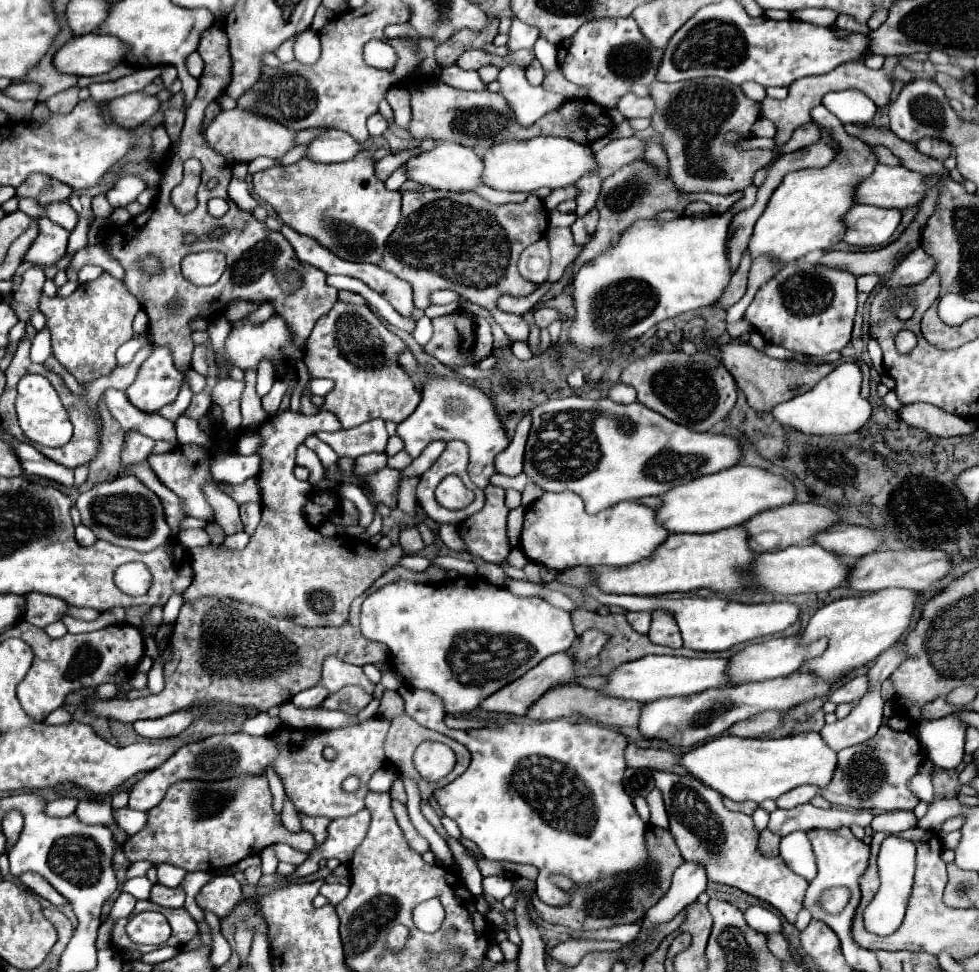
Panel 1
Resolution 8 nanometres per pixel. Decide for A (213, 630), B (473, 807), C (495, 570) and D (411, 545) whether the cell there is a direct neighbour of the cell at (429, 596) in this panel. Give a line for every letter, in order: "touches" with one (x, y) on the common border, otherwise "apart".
A: touches (402, 579)
B: touches (430, 691)
C: touches (490, 581)
D: apart

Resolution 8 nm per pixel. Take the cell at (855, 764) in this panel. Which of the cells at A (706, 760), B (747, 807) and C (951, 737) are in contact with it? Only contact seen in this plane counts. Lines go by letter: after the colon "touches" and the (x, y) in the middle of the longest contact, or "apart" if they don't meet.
A: touches (834, 772)
B: apart
C: touches (922, 747)

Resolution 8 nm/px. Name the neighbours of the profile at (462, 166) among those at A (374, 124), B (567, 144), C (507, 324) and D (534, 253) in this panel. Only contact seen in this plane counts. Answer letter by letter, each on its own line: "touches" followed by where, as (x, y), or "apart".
A: apart
B: touches (483, 169)
C: touches (447, 190)
D: apart

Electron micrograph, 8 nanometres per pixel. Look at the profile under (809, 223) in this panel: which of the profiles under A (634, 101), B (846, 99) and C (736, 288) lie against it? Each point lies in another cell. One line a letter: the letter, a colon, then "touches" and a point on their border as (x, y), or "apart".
A: apart
B: touches (833, 114)
C: touches (750, 254)

